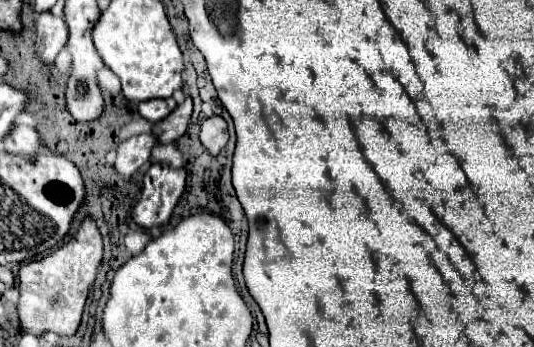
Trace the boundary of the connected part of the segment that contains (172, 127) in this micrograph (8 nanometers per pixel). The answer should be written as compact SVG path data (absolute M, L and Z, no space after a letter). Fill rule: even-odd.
M185 97L185 101L173 109L173 115L169 115L169 119L155 123L153 133L157 135L159 143L169 143L169 141L179 139L189 125L191 111L193 111L193 101L191 101L191 97Z

